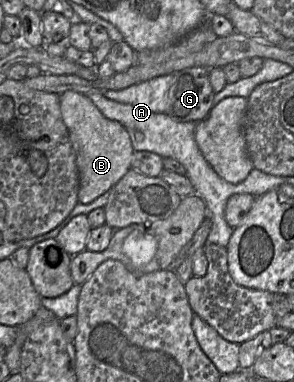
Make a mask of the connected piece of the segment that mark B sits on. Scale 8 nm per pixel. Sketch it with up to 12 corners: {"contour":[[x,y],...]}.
{"contour":[[84,94],[59,95],[76,154],[78,202],[110,191],[132,168],[118,121]]}

